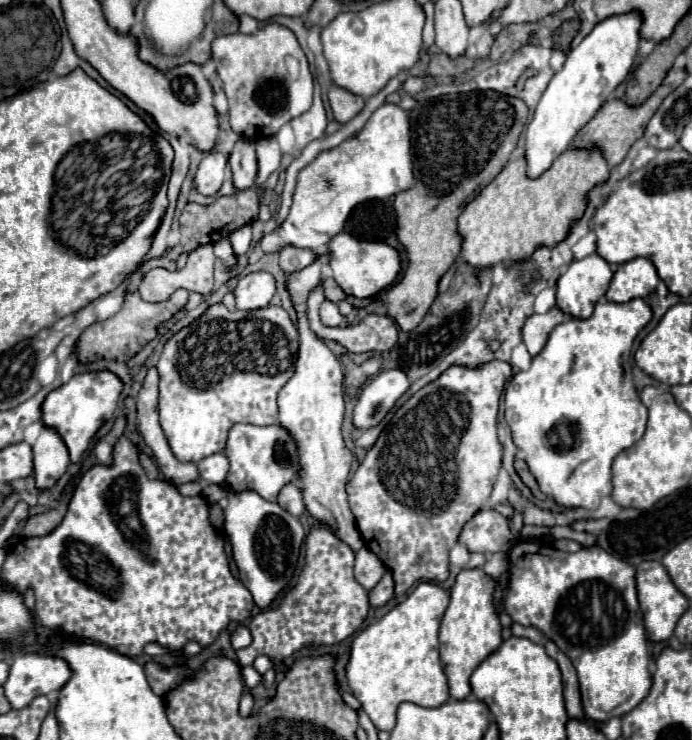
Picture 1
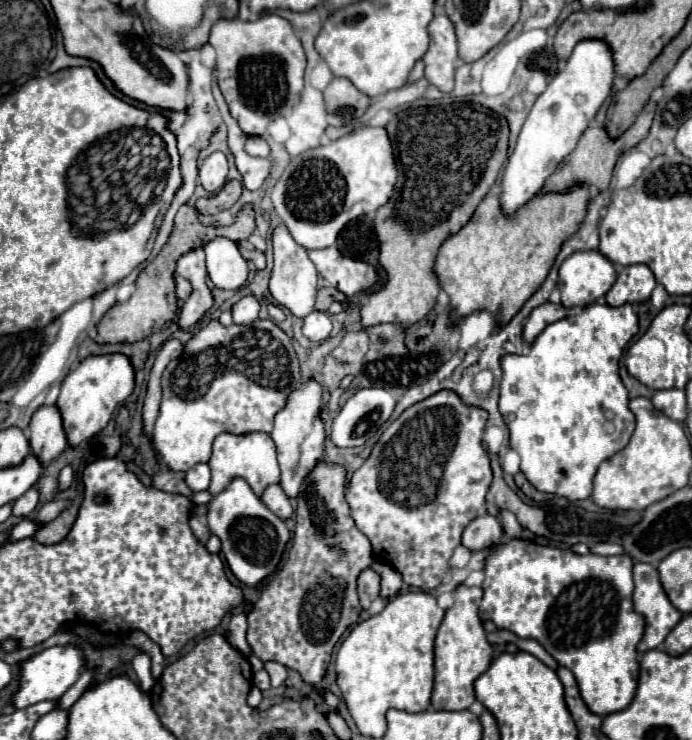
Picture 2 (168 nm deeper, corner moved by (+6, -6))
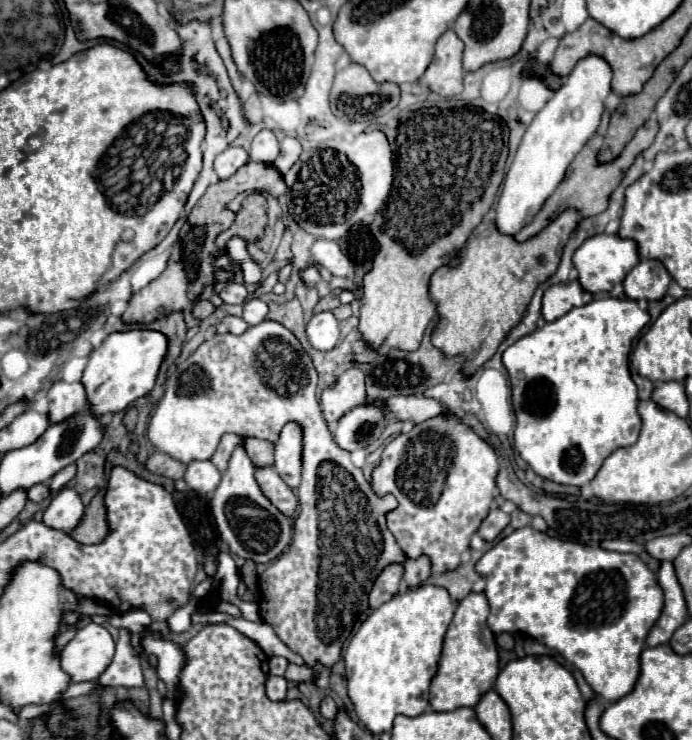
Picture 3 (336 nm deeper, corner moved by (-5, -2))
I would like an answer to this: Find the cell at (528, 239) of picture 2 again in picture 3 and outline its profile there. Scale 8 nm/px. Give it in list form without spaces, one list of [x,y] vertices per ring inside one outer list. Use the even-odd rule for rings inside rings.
[[[569,207],[527,241],[517,241],[513,235],[501,233],[495,221],[481,223],[459,255],[433,273],[429,293],[437,303],[439,317],[433,343],[445,355],[465,355],[465,375],[491,359],[509,331],[527,315],[527,305],[535,289],[557,271],[563,247],[579,219],[579,211]]]

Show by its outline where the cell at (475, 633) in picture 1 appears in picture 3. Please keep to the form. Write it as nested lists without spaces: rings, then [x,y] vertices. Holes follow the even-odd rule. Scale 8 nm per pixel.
[[[469,593],[457,605],[457,611],[445,635],[445,645],[439,659],[437,675],[431,681],[429,703],[435,711],[475,707],[481,701],[481,697],[493,689],[495,677],[499,673],[499,655],[497,655],[495,635],[487,627],[487,615],[489,615],[489,605],[483,593]]]

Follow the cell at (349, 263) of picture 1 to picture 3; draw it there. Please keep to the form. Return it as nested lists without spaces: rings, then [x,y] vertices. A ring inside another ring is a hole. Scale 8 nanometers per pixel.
[[[317,239],[311,247],[311,257],[315,263],[325,267],[335,277],[351,277],[353,275],[353,263],[351,259],[339,249],[335,241]]]

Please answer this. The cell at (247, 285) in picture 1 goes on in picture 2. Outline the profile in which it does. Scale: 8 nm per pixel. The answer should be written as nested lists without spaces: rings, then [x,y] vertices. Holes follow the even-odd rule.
[[[242,297],[236,305],[232,305],[232,317],[234,323],[244,325],[244,323],[254,323],[258,319],[260,303],[254,297]]]

